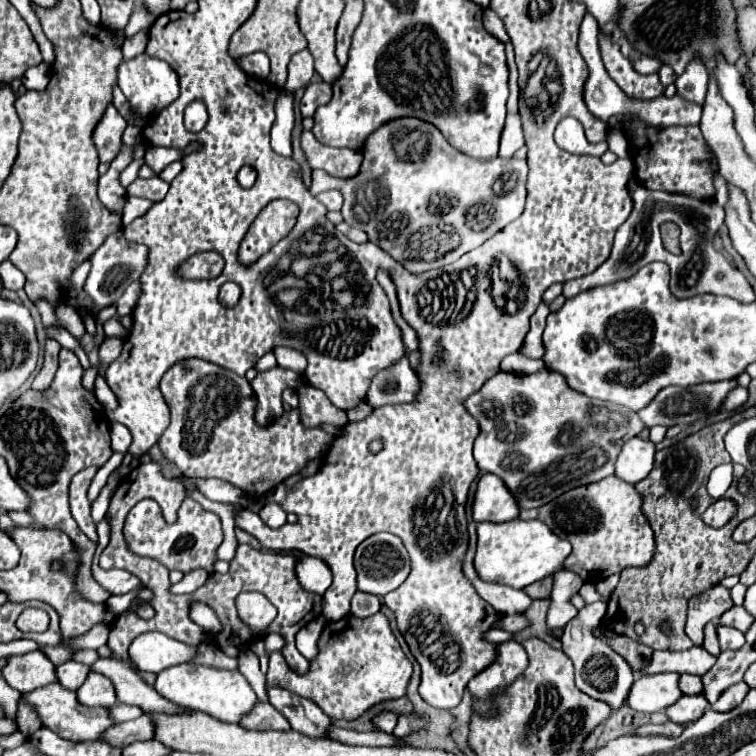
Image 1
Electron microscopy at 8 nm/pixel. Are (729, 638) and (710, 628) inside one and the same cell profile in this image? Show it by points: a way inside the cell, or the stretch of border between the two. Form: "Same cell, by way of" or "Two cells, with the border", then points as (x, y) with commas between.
Two cells, with the border (717, 626), (718, 641), (721, 651)

